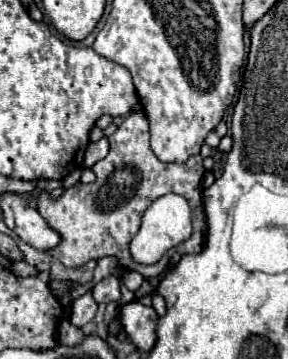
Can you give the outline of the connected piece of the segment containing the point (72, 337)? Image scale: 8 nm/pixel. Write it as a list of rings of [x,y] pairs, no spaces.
[[[62,321],[58,327],[58,341],[60,343],[78,343],[78,339],[82,339],[82,331],[78,327],[72,327],[68,321]]]

